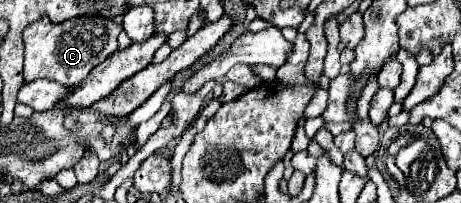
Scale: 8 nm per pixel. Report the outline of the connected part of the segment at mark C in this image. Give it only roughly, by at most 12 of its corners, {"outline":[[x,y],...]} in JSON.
{"outline":[[48,16],[24,30],[24,82],[68,88],[116,52],[122,24]]}

